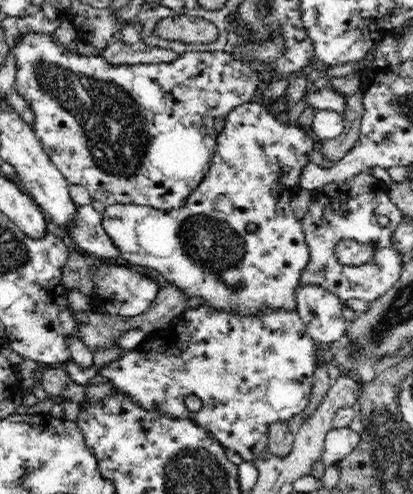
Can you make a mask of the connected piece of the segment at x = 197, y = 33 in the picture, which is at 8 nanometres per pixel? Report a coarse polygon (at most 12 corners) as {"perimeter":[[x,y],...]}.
{"perimeter":[[168,16],[155,35],[168,41],[207,44],[218,28],[197,16]]}

